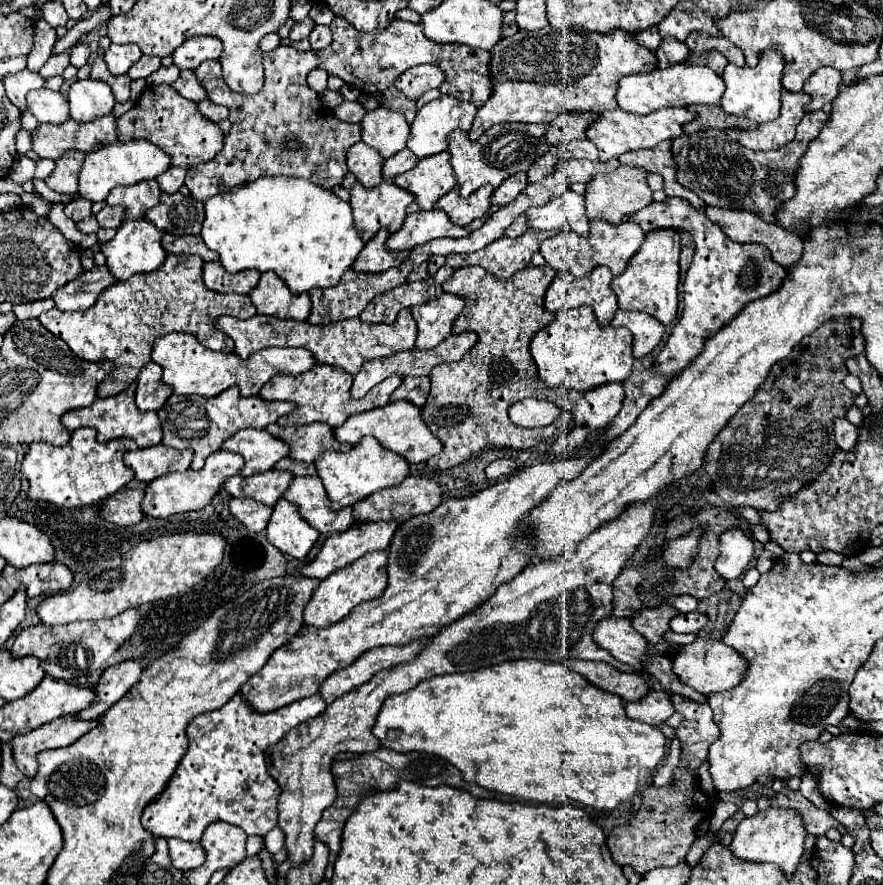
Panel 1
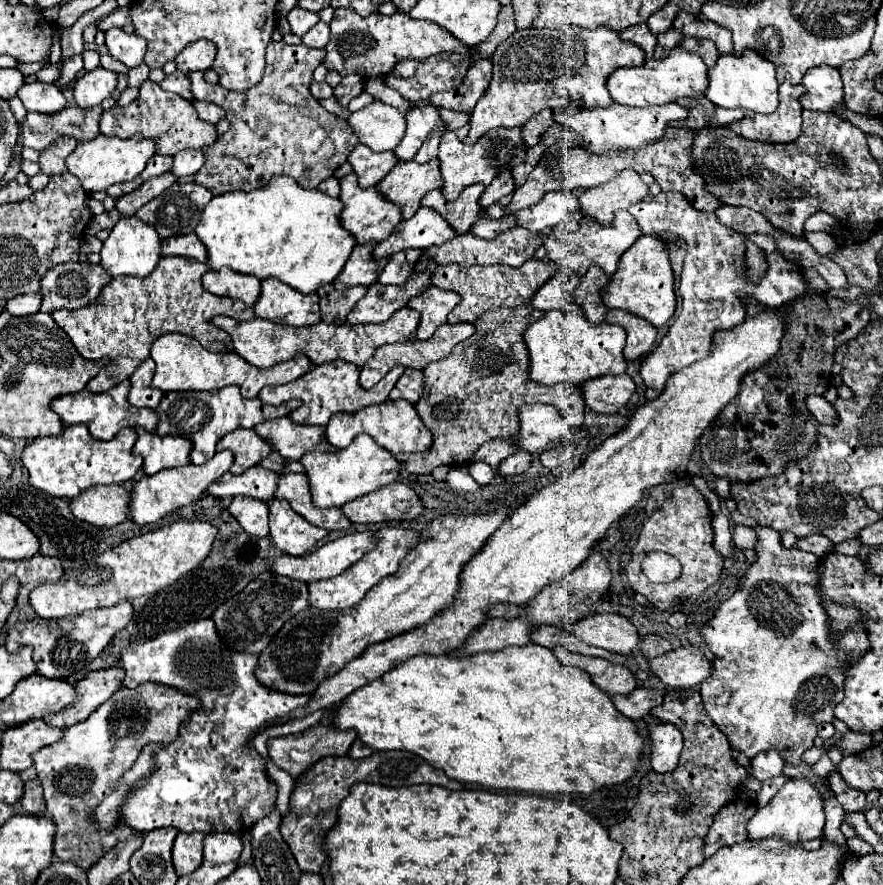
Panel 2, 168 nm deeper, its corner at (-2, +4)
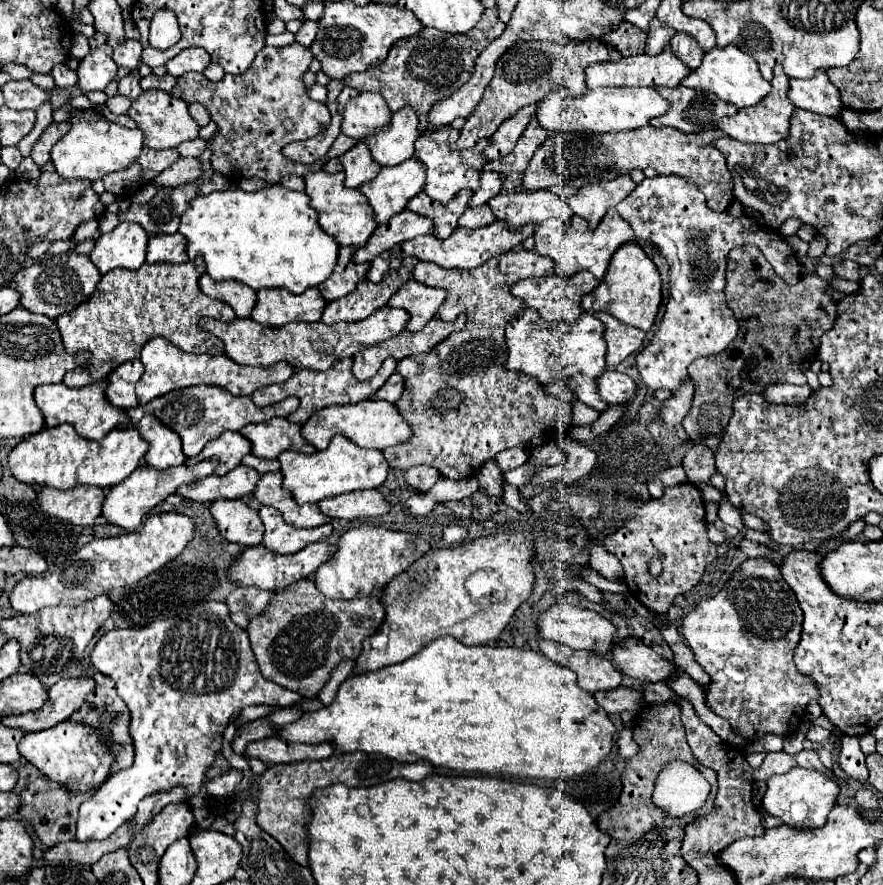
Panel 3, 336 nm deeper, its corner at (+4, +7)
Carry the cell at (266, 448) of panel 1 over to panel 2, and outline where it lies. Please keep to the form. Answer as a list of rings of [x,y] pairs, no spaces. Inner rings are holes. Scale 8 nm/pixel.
[[[236,429],[222,437],[216,445],[218,451],[230,449],[234,453],[234,465],[230,471],[234,475],[244,473],[248,467],[258,465],[262,459],[266,459],[274,449],[270,443],[266,443],[254,429]]]

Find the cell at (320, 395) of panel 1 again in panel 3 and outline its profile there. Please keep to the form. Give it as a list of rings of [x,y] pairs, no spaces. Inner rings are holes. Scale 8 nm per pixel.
[[[344,358],[344,360],[338,360],[332,368],[328,368],[326,372],[312,372],[312,370],[296,370],[290,380],[286,380],[284,384],[272,384],[272,386],[266,386],[266,388],[260,388],[252,394],[252,400],[256,406],[270,406],[270,404],[276,404],[276,402],[282,402],[284,398],[288,396],[296,396],[300,400],[300,406],[296,412],[292,412],[288,416],[290,422],[298,422],[298,424],[304,424],[314,412],[330,406],[330,404],[356,404],[356,402],[362,402],[362,400],[368,400],[386,380],[388,376],[396,370],[396,360],[394,358],[386,358],[382,368],[366,382],[358,382],[354,378],[354,374],[350,372],[352,368],[352,358]]]

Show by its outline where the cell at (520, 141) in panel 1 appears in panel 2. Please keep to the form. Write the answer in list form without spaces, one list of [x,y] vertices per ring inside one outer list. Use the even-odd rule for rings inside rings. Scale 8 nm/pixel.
[[[522,127],[514,129],[492,129],[486,135],[482,135],[474,145],[462,143],[454,131],[444,131],[440,139],[440,171],[444,177],[444,187],[442,193],[448,197],[448,201],[454,201],[466,187],[474,183],[484,183],[486,187],[492,183],[492,179],[502,171],[502,169],[512,169],[520,165],[526,159],[528,145],[522,139]]]

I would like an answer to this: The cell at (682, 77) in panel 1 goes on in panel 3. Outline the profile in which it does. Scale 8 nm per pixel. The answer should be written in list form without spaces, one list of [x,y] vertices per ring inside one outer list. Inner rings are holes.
[[[664,48],[656,56],[636,54],[636,56],[620,58],[618,62],[590,64],[586,70],[586,86],[588,88],[600,88],[600,86],[668,86],[668,88],[676,88],[676,86],[680,86],[680,80],[688,72],[690,72],[688,66],[684,66],[684,62],[680,58],[676,58],[670,48]]]

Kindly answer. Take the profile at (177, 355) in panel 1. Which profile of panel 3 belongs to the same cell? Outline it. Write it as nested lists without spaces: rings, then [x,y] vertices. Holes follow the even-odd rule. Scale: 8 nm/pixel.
[[[166,338],[148,340],[146,346],[142,348],[140,362],[144,364],[144,374],[136,384],[136,396],[140,398],[138,400],[140,406],[152,402],[158,396],[164,396],[172,390],[196,386],[196,384],[214,384],[214,386],[226,388],[234,396],[250,396],[258,388],[286,382],[294,372],[294,368],[288,366],[288,364],[276,364],[268,370],[260,370],[260,368],[248,368],[248,366],[234,364],[228,356],[212,358],[208,354],[198,354],[198,356],[196,354],[184,354],[178,348],[174,348]]]

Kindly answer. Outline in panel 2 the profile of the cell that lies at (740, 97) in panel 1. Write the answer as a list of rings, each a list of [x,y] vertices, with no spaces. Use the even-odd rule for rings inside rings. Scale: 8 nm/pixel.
[[[748,51],[748,53],[742,53],[740,57],[736,55],[722,55],[718,59],[718,63],[708,69],[710,73],[710,85],[706,89],[706,97],[718,105],[718,107],[724,107],[724,109],[748,109],[752,113],[774,113],[774,109],[778,107],[778,83],[776,83],[776,67],[772,61],[764,59],[762,55],[758,55],[756,51]]]

